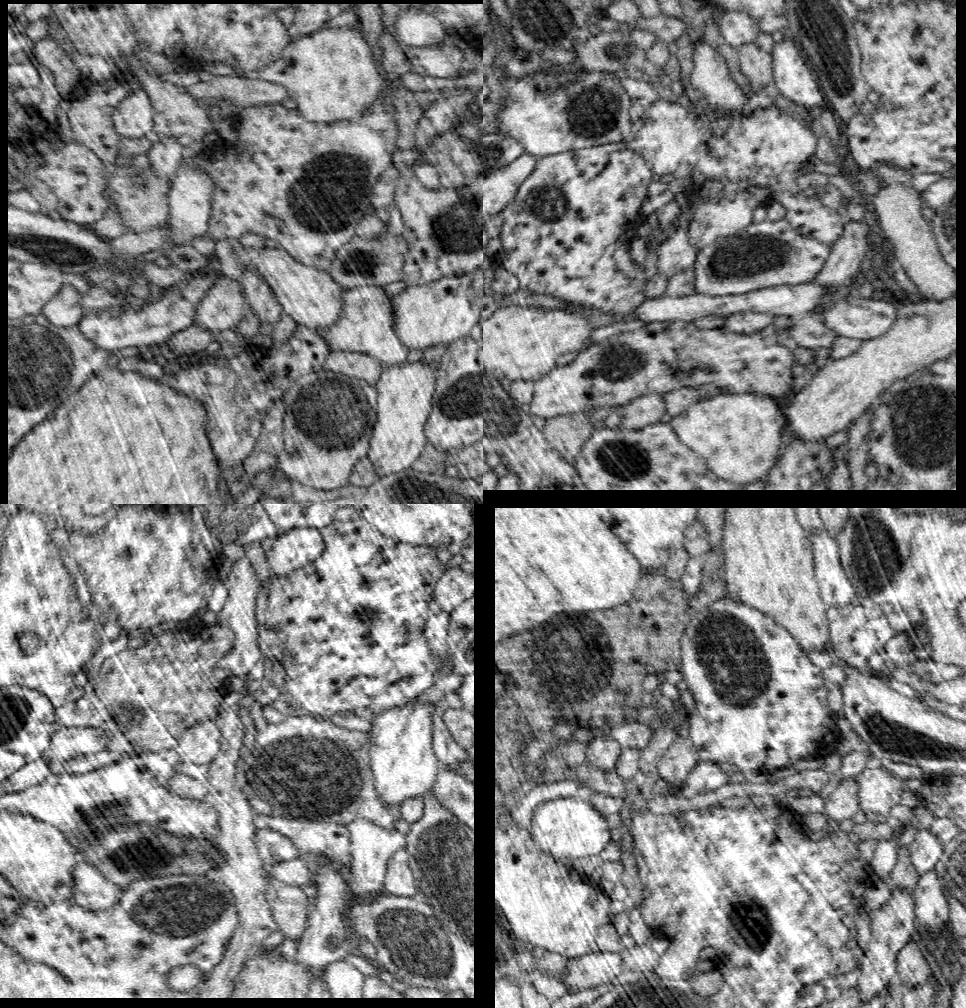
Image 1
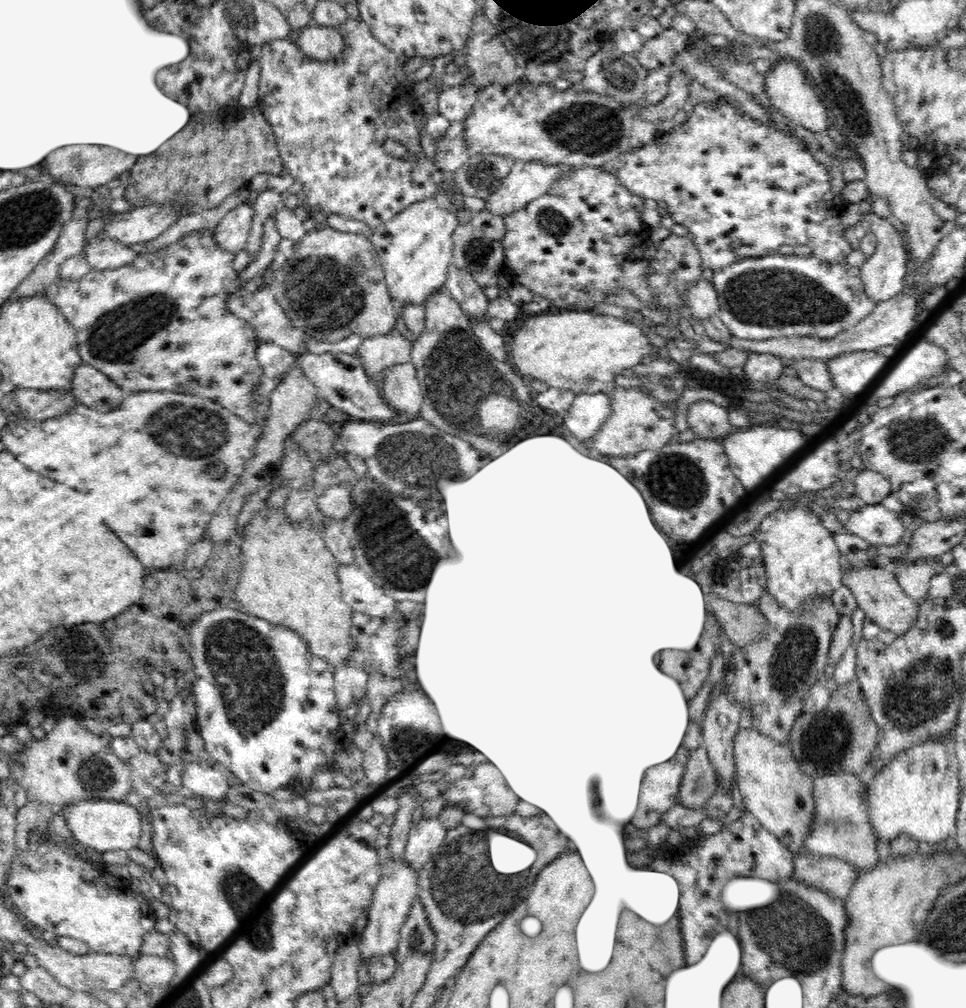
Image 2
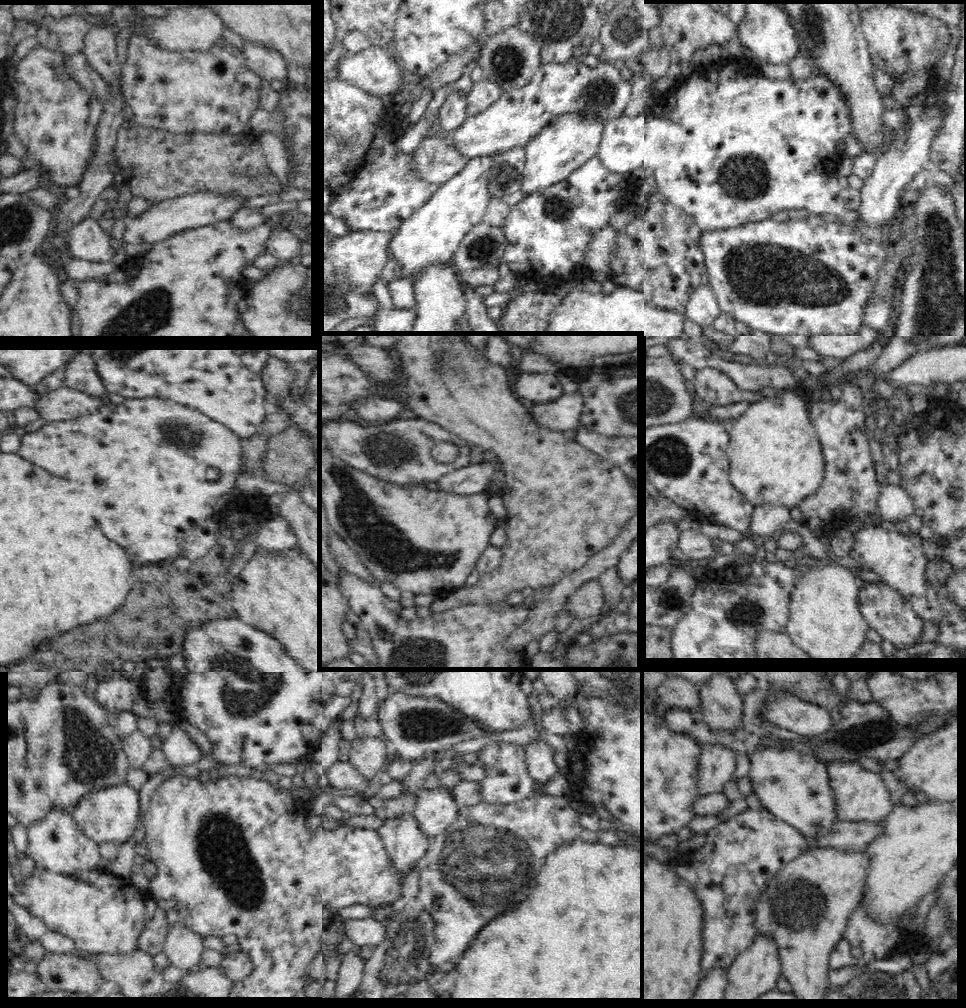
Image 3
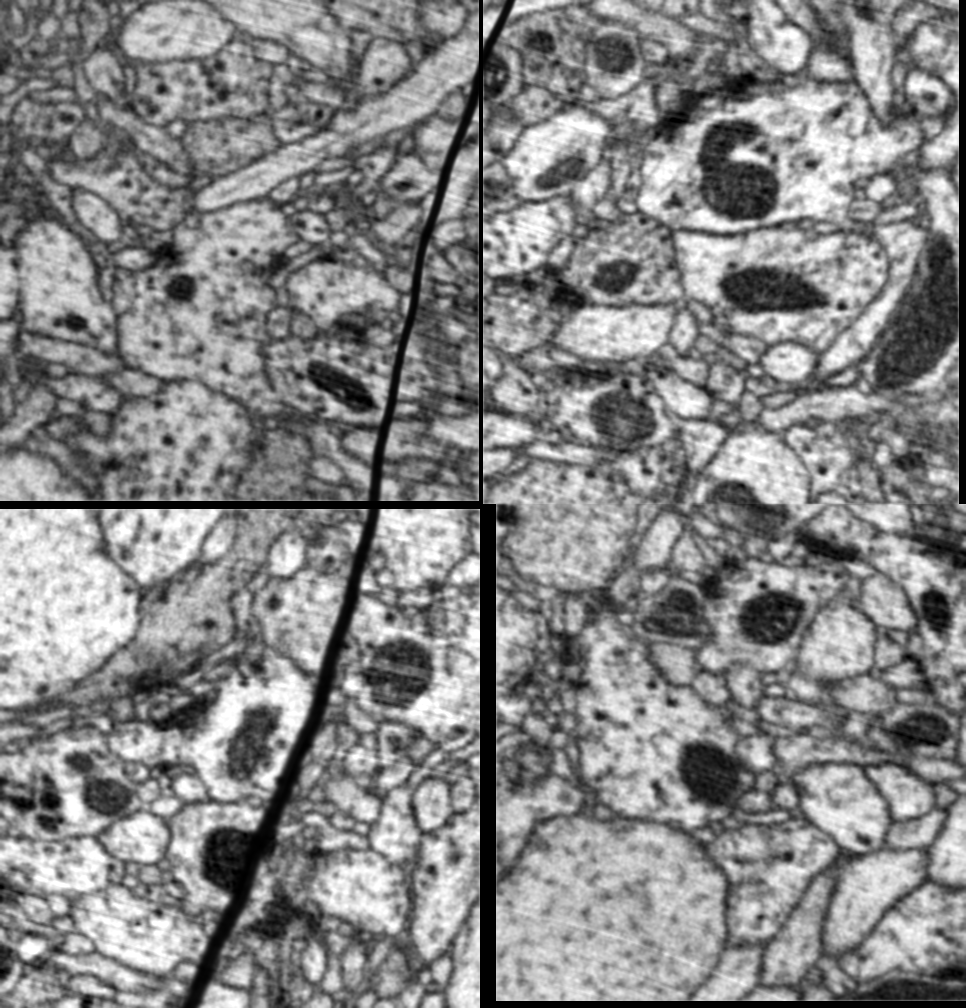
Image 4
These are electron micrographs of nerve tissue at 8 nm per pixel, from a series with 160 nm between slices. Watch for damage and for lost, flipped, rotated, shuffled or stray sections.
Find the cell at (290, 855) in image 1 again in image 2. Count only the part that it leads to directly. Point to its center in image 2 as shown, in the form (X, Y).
(277, 363)

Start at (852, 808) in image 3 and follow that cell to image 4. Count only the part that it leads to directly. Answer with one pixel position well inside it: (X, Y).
(908, 796)

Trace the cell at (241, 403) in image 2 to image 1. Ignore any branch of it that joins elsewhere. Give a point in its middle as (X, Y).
(129, 792)

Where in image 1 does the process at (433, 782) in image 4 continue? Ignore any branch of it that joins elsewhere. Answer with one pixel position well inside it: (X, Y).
(925, 851)

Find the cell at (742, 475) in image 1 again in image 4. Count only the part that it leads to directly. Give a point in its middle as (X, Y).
(757, 486)

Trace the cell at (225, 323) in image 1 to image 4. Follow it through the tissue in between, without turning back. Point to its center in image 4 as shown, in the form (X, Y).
(755, 755)

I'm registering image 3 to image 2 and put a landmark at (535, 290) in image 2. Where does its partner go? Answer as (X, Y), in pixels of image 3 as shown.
(543, 279)

